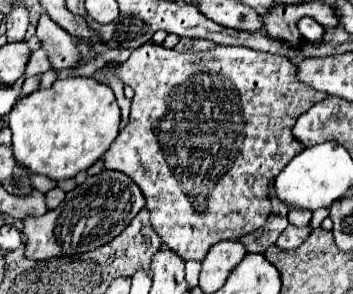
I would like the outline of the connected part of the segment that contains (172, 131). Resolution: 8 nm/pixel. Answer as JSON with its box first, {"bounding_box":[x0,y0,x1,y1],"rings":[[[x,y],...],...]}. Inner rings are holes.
{"bounding_box":[93,41,327,261],"rings":[[[149,41],[133,51],[125,63],[107,63],[103,69],[95,71],[93,79],[105,81],[107,73],[113,73],[129,85],[135,91],[135,97],[131,99],[129,125],[103,155],[105,167],[123,171],[139,185],[151,213],[153,231],[185,261],[203,261],[215,243],[223,239],[239,239],[267,223],[267,217],[271,215],[271,181],[297,153],[305,149],[305,145],[295,139],[293,125],[299,115],[327,97],[327,93],[311,89],[299,81],[295,63],[285,55],[235,45],[217,45],[209,51],[183,54],[167,51]],[[196,59],[206,60],[203,81],[199,81]]]}

